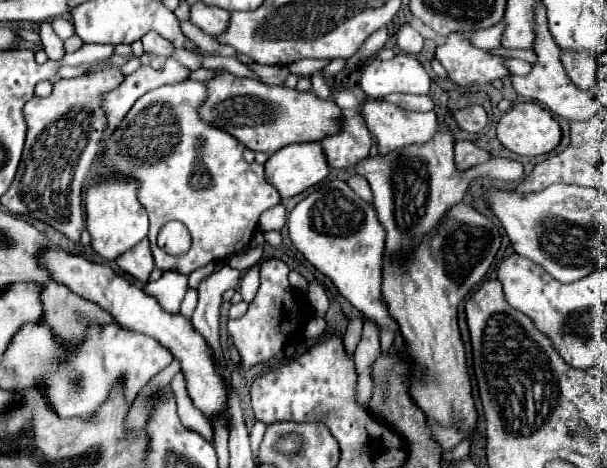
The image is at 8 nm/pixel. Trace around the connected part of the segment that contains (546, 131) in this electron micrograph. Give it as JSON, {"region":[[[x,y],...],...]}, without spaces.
{"region":[[[522,102],[522,104],[512,106],[512,110],[508,110],[500,118],[496,132],[498,132],[500,144],[520,156],[544,156],[544,154],[552,152],[560,144],[560,138],[562,138],[558,122],[534,102]]]}

